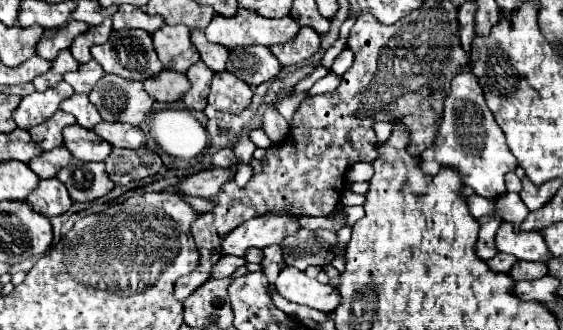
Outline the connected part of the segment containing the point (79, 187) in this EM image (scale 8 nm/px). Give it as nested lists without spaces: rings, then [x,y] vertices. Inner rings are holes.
[[[72,158],[56,178],[66,186],[74,202],[94,202],[114,188],[114,182],[106,176],[104,162],[82,162]]]

